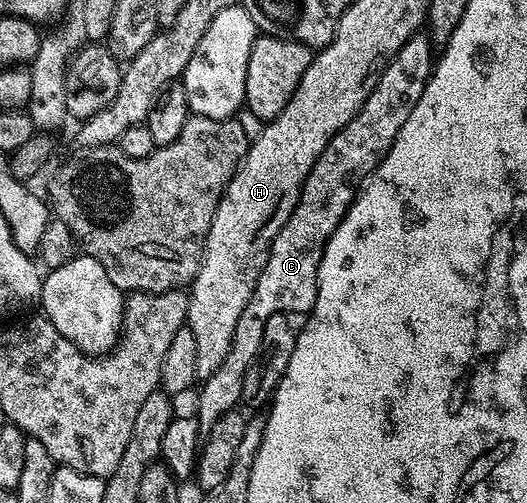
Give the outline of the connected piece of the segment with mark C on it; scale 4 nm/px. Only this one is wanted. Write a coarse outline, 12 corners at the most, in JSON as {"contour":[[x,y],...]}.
{"contour":[[403,43],[316,154],[217,372],[205,436],[243,397],[269,316],[310,311],[323,250],[405,128],[433,43]]}

